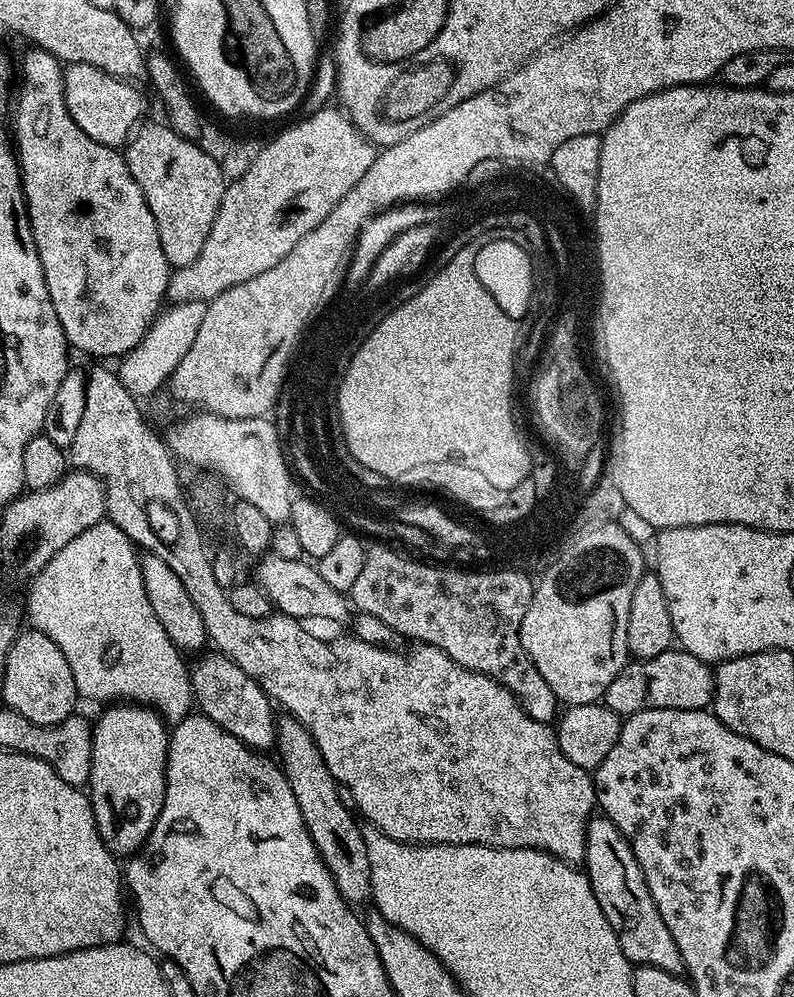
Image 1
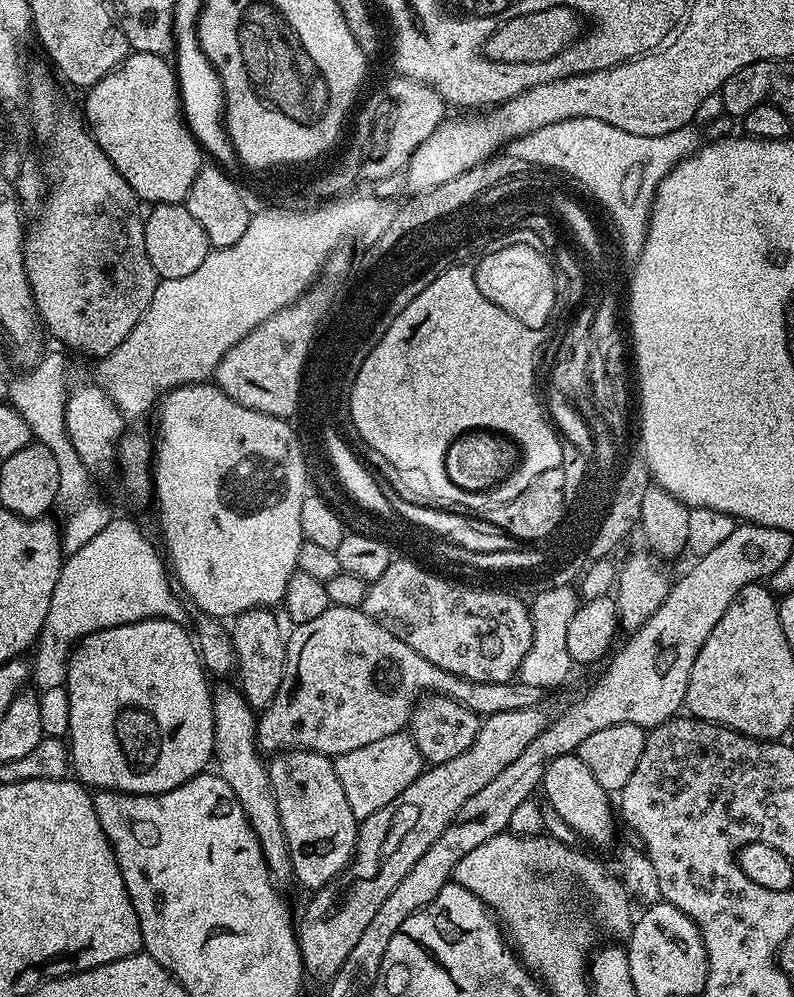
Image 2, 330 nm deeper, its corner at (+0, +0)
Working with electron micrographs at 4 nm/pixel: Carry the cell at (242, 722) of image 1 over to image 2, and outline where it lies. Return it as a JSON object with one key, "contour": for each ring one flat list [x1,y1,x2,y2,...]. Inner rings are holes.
{"contour":[[285,750,271,757,268,773,278,798,282,830,286,830,295,883,305,884,308,890,323,888,352,861,358,831,333,761,320,752]]}

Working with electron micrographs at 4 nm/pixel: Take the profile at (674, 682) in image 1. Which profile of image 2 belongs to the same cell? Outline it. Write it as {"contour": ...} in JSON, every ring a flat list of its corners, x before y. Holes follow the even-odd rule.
{"contour":[[330,606,314,622,297,624,291,629,286,643,286,670,282,686,268,707,259,713,256,722,256,742,264,754,279,754,285,750,320,752,335,758,378,738,404,732,412,719,412,709,421,694,448,696,466,706,477,716,493,716,506,710,526,710,541,703,542,689,523,682,470,682,450,674,434,662,426,662,418,650,410,650,402,638,394,638,386,626,378,626,374,618,364,613,363,607,338,608]]}

